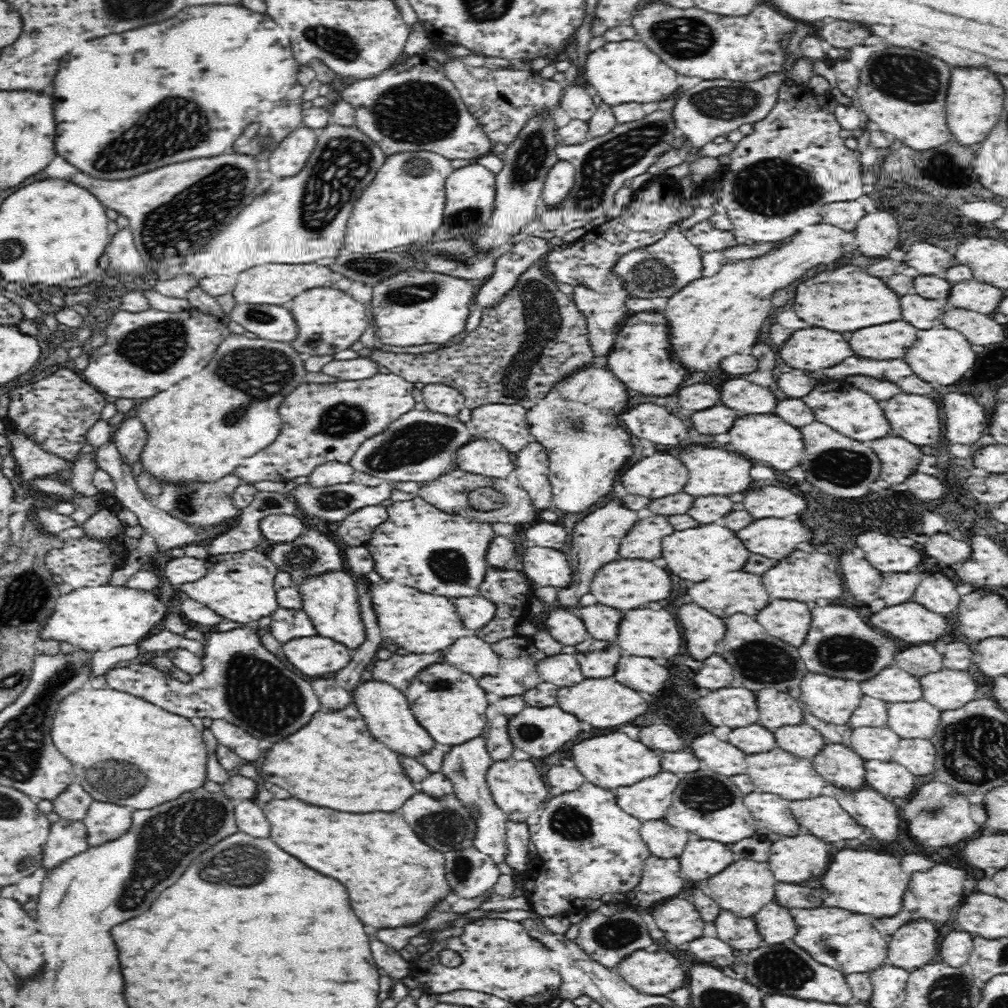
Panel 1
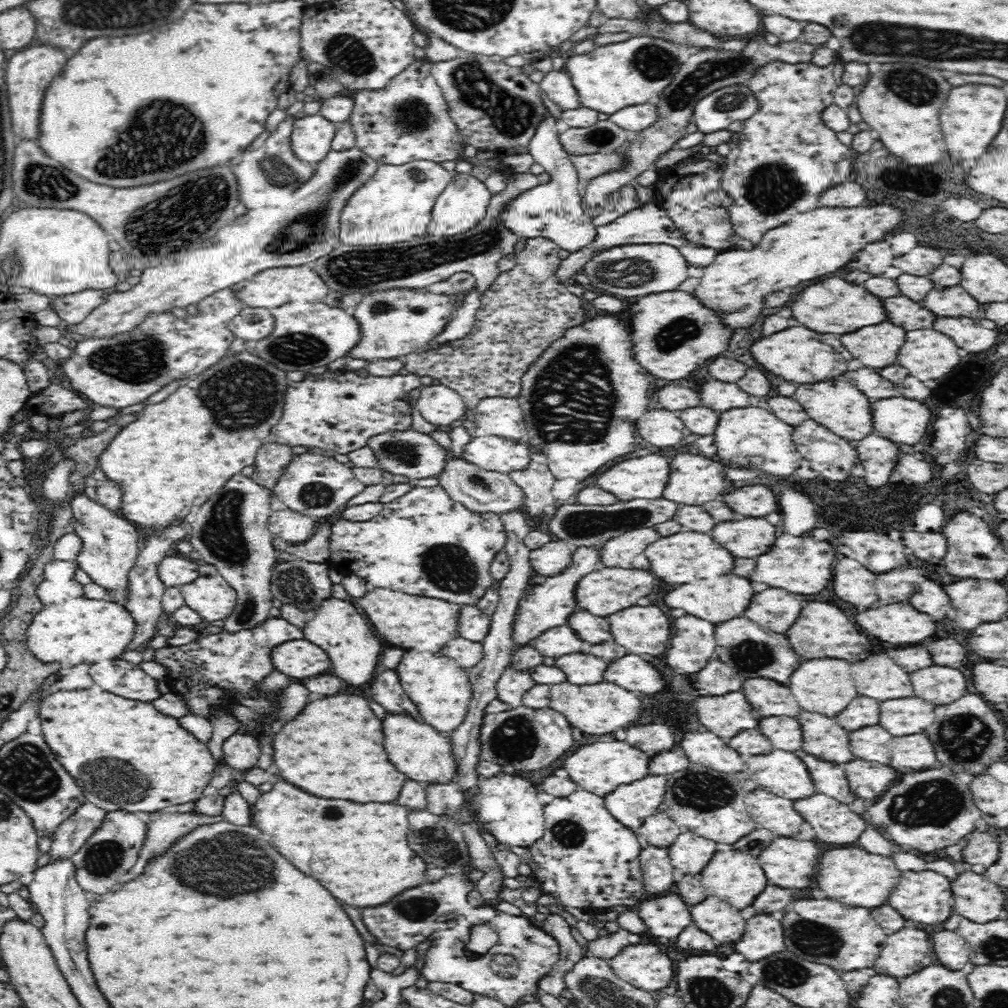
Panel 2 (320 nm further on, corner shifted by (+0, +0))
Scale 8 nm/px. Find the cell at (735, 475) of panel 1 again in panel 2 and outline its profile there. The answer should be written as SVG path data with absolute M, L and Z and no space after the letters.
M676 454L670 462L670 486L666 488L664 498L684 504L704 504L714 500L718 494L724 494L732 486L732 480L726 474L726 466L706 456L698 454Z

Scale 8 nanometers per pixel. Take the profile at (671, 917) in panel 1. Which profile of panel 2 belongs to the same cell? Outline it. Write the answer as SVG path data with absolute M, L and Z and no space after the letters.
M668 893L668 896L662 896L662 898L656 897L654 899L648 899L635 907L636 911L644 922L648 924L650 932L654 936L664 936L664 938L676 938L686 926L690 926L690 912L686 910L686 902L682 902L682 897L674 893Z

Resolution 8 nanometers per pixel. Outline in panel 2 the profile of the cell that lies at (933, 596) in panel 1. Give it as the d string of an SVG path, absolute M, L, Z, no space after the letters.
M928 580L928 582L920 584L920 590L910 598L910 604L916 610L922 610L922 612L926 612L934 618L944 618L946 612L952 608L948 594L934 580Z

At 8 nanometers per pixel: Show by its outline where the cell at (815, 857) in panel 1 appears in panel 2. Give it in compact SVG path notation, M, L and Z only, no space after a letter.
M774 838L774 842L758 856L772 884L782 888L810 886L818 866L818 844L798 838Z

